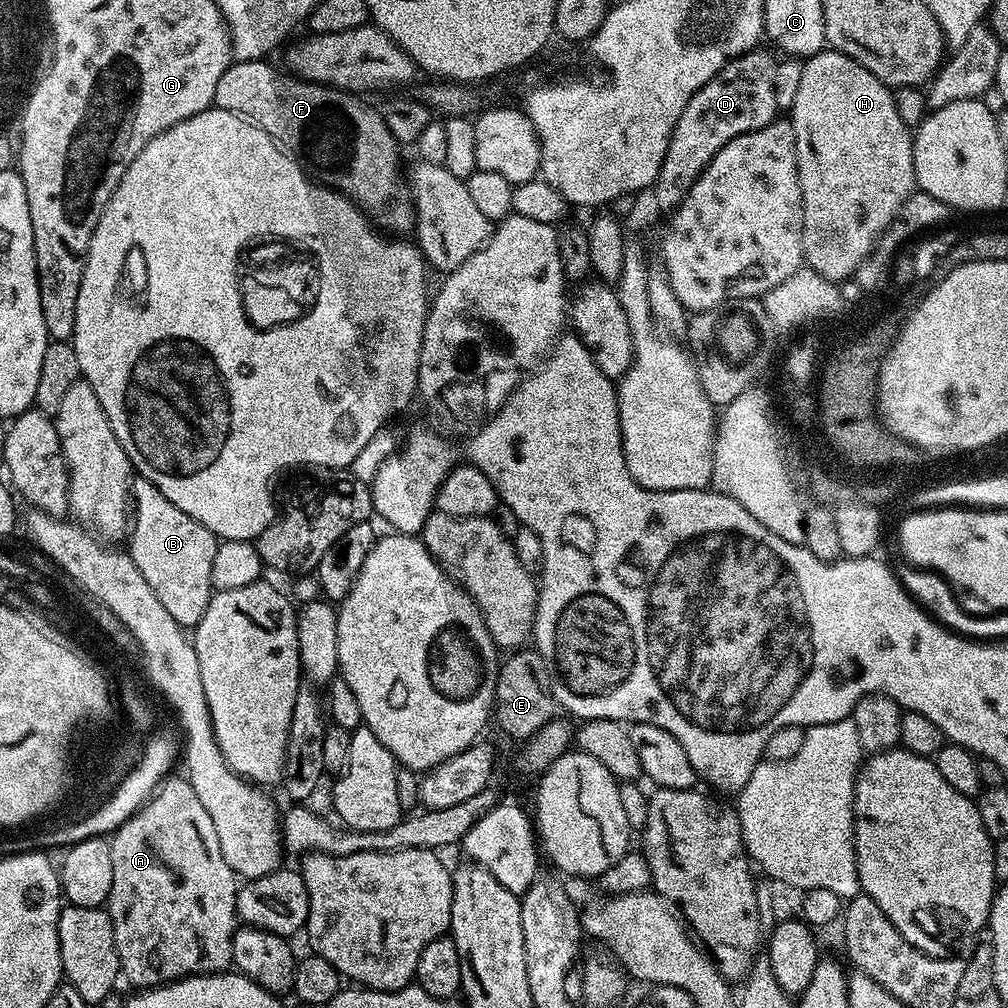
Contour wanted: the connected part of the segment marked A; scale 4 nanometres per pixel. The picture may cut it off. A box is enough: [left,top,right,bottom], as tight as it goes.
[106,774,238,990]

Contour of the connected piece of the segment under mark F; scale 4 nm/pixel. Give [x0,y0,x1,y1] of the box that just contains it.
[212,59,416,234]

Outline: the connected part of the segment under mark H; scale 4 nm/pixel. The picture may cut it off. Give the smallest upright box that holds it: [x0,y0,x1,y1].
[790,50,916,282]

